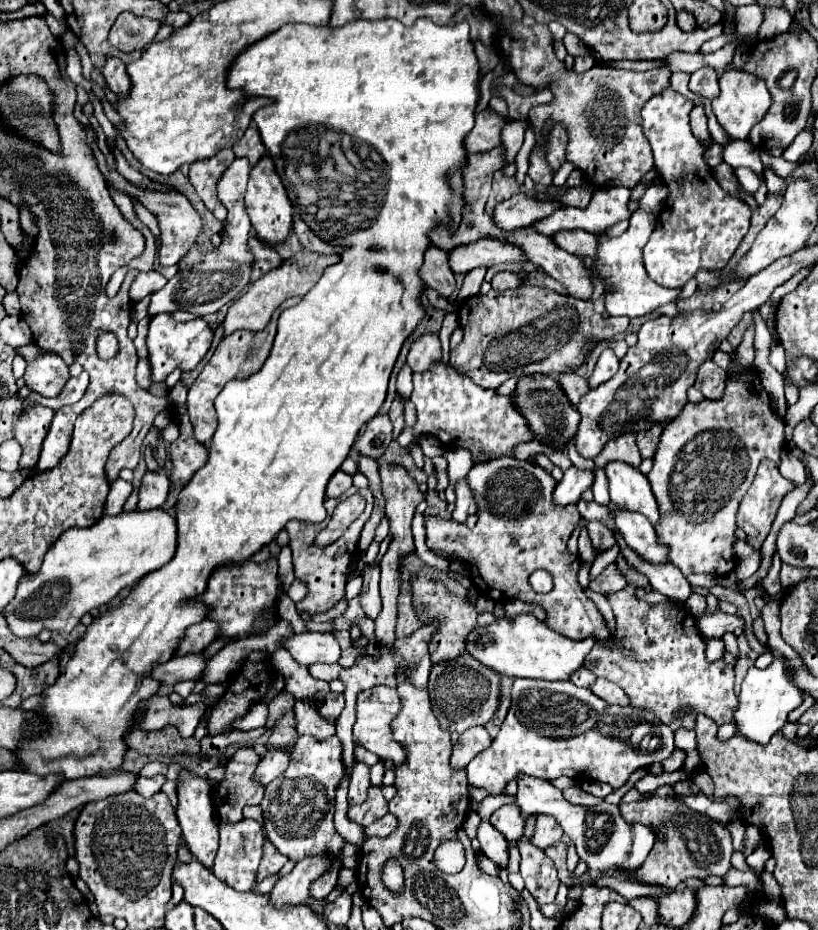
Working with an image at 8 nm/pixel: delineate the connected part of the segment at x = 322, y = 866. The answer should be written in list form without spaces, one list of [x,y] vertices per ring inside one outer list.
[[[308,857],[300,861],[288,875],[284,875],[268,893],[270,905],[284,909],[286,905],[304,905],[310,899],[310,883],[326,871],[328,861],[320,857]]]

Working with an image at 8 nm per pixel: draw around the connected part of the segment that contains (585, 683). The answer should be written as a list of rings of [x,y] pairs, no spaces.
[[[580,669],[580,673],[574,673],[574,677],[570,679],[574,685],[578,685],[578,687],[590,687],[594,681],[596,681],[596,677],[594,677],[594,673],[590,673],[588,669]]]

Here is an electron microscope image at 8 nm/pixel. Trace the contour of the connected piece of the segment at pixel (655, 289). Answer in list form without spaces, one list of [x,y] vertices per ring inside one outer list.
[[[652,185],[642,199],[638,199],[638,209],[630,217],[630,227],[616,239],[610,239],[606,235],[600,235],[600,247],[598,247],[598,261],[594,261],[596,271],[604,279],[606,285],[614,289],[612,295],[606,297],[606,311],[610,315],[626,315],[626,317],[644,317],[654,313],[658,307],[666,303],[678,303],[680,289],[662,289],[650,281],[650,277],[644,271],[642,265],[642,247],[648,243],[650,233],[654,231],[656,219],[666,203],[668,189],[666,185]]]

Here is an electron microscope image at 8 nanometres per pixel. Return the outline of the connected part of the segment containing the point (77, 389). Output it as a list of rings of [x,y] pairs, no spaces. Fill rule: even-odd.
[[[82,371],[78,377],[68,379],[66,387],[62,389],[62,393],[56,399],[46,399],[46,397],[42,397],[38,393],[30,393],[30,397],[26,401],[28,403],[42,403],[42,405],[58,411],[64,405],[72,405],[72,403],[80,401],[82,395],[86,393],[86,387],[88,387],[88,375],[86,375],[86,371]]]

